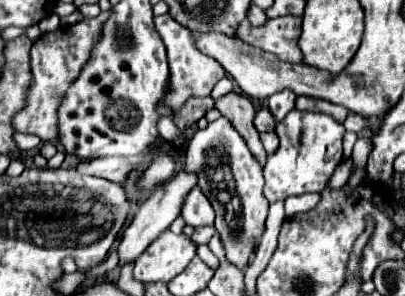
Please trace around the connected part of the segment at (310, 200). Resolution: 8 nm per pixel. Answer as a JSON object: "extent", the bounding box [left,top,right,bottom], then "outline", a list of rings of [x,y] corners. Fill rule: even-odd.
{"extent":[285,193,319,219],"outline":[[[309,193],[303,197],[289,197],[285,203],[287,203],[287,217],[291,219],[297,213],[311,211],[319,203],[319,193]]]}

